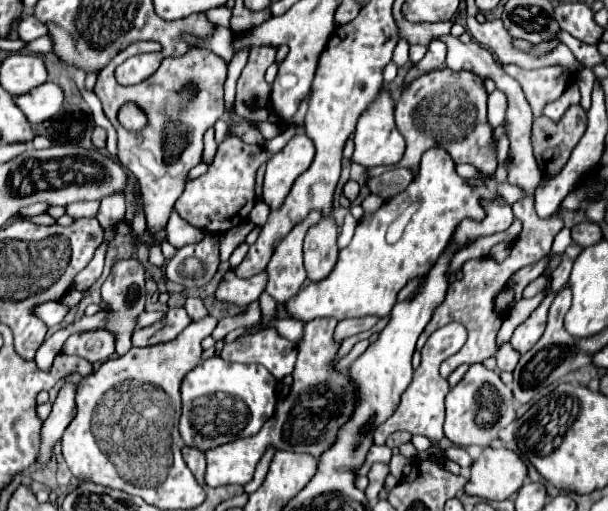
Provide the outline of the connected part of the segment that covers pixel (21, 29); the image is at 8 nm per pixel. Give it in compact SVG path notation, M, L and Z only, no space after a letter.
M26 17L16 25L16 33L22 41L34 41L42 35L48 35L48 27L42 21L38 21L36 17Z

